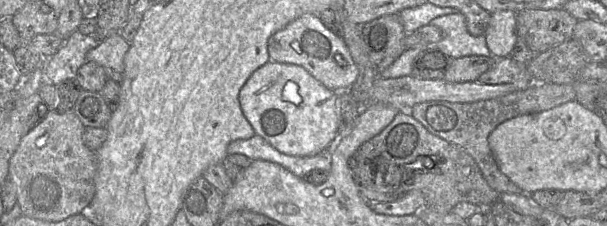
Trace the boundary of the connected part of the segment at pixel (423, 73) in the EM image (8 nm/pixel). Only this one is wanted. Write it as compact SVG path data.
M436 43L427 44L413 62L411 76L420 79L444 79L454 58L437 49Z

